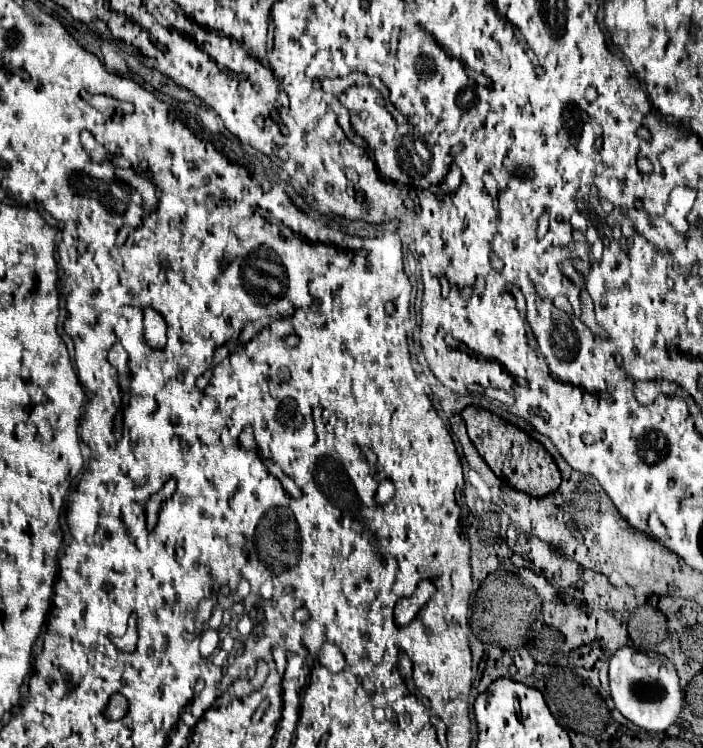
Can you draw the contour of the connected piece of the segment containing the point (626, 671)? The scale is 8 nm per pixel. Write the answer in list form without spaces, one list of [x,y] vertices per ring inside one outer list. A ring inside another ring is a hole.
[[[634,646],[620,648],[610,658],[608,680],[616,710],[632,724],[648,732],[664,732],[668,726],[680,720],[680,710],[684,706],[684,688],[678,682],[674,666],[666,658],[646,654]]]

